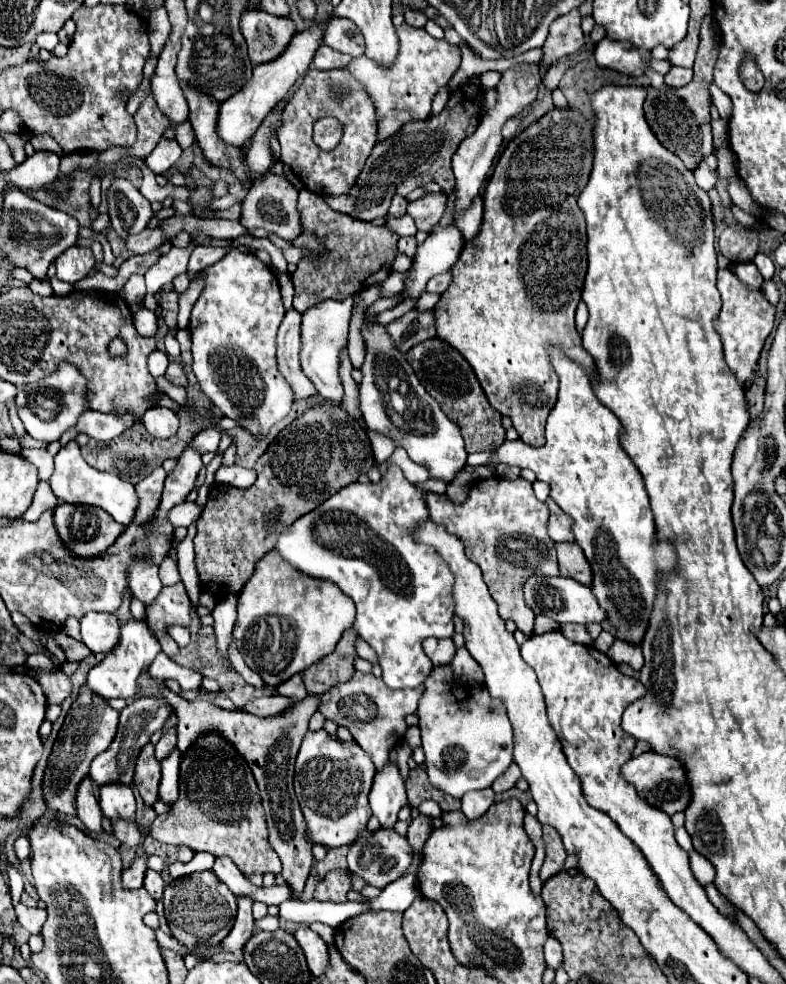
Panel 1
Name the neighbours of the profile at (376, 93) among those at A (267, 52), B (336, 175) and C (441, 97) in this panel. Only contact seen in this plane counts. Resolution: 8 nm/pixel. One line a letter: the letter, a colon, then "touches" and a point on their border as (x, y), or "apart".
A: apart
B: touches (370, 99)
C: touches (433, 97)

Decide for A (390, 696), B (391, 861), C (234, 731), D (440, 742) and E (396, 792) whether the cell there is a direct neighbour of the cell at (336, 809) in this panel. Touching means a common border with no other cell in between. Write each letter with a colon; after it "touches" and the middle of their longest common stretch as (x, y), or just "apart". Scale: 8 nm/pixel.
A: touches (366, 753)
B: touches (358, 838)
C: touches (295, 791)
D: apart
E: touches (369, 793)

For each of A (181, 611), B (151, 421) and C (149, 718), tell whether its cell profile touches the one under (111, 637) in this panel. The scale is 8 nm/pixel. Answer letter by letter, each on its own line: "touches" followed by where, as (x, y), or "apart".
A: apart
B: apart
C: apart

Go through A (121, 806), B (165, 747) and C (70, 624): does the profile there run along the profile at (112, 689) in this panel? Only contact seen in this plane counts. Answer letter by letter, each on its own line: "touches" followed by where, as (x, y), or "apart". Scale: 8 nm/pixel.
A: apart
B: apart
C: apart

